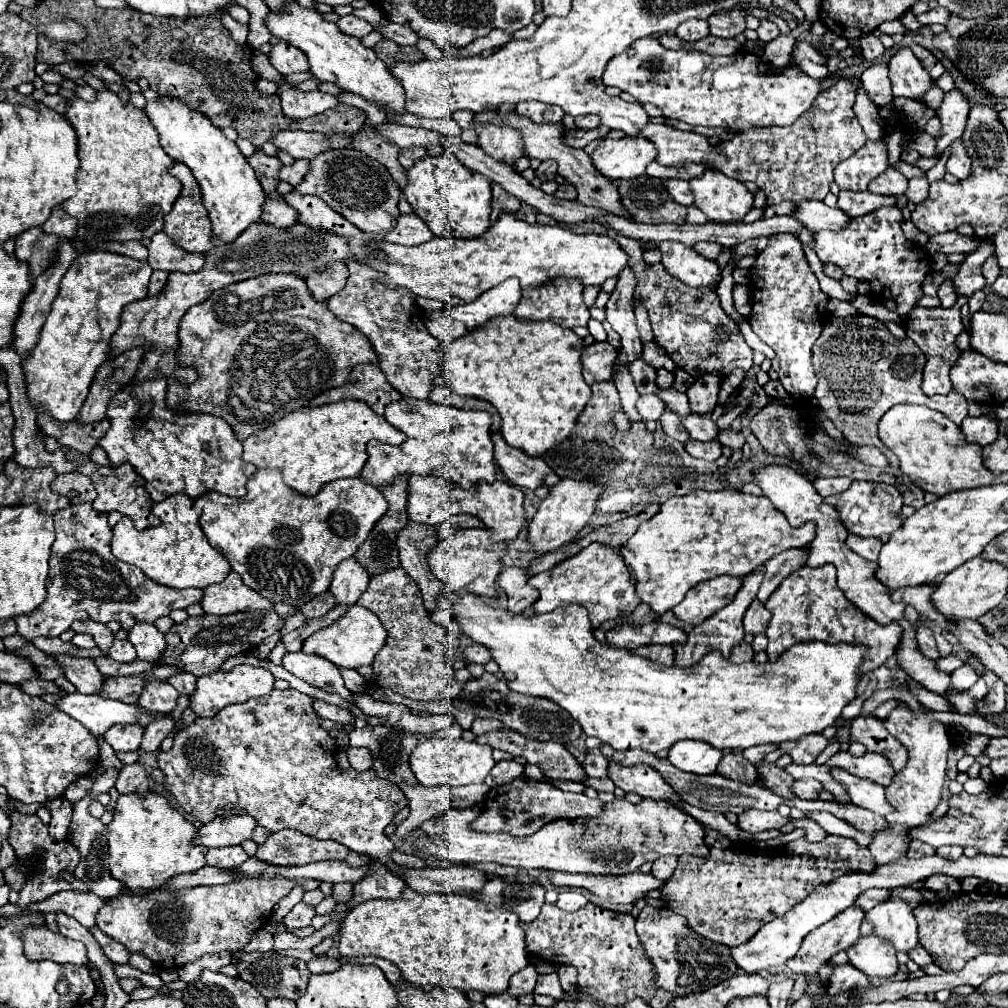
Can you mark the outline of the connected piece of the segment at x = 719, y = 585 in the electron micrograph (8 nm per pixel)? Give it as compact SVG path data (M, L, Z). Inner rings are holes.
M728 575L698 583L686 593L684 601L678 603L672 611L678 619L688 621L692 625L700 625L714 611L726 607L734 599L736 591L740 589L740 583L742 579L728 577Z

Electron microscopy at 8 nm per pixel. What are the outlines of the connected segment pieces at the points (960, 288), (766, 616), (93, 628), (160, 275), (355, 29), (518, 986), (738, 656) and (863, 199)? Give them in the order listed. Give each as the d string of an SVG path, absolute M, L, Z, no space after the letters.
M968 257L962 263L962 267L958 269L958 275L954 277L952 283L954 283L956 293L958 295L966 295L966 297L972 297L972 293L976 293L976 291L986 287L984 275L980 273L980 269L974 269L974 265L968 263Z
M754 599L744 615L744 631L752 635L760 635L764 633L768 621L770 621L770 611L764 607L764 603Z
M84 619L84 621L74 621L70 629L80 631L80 633L90 633L90 635L96 639L98 647L100 647L104 653L108 653L110 645L112 645L112 641L114 641L112 631L110 631L104 623L96 623L96 621L88 621L88 619Z
M154 271L152 273L152 277L150 277L150 287L148 287L148 295L158 295L160 291L162 291L162 287L166 285L166 277L168 277L168 273L164 273L164 271Z
M354 15L340 17L340 19L336 21L336 25L340 27L340 31L342 31L342 33L352 35L352 37L358 37L358 39L362 39L364 35L368 35L368 33L372 31L372 25L370 25L368 21L358 19L358 17L354 17Z
M528 965L526 969L518 971L516 977L510 979L510 989L508 989L508 993L510 993L512 997L518 997L520 993L530 993L532 987L536 985L538 975L540 975L540 973L538 973L536 965Z
M740 641L738 645L732 647L730 659L734 663L746 663L746 661L752 661L752 657L754 657L754 651L752 651L752 647L746 641Z
M840 191L838 193L838 207L848 215L848 217L860 217L866 213L872 213L880 207L886 205L896 205L896 197L882 197L874 195L870 191Z

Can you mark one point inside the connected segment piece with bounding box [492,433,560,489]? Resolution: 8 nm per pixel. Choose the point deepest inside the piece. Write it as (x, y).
(520, 470)

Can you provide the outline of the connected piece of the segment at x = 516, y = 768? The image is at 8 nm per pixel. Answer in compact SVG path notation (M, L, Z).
M514 759L512 761L500 761L492 767L492 771L488 773L486 777L486 785L488 787L496 787L496 785L502 785L502 783L508 783L508 781L514 781L522 775L522 765L516 763Z

